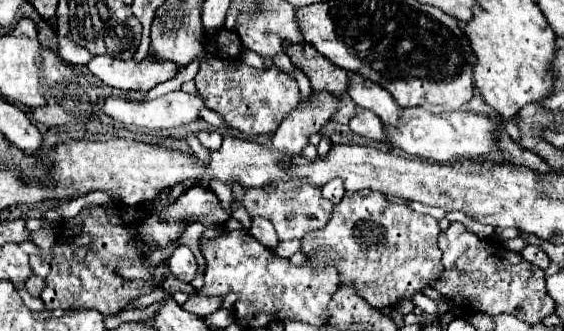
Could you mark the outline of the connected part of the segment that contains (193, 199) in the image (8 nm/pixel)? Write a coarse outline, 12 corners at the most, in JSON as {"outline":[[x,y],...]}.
{"outline":[[197,183],[159,215],[161,221],[199,221],[221,227],[223,209],[217,195]]}

